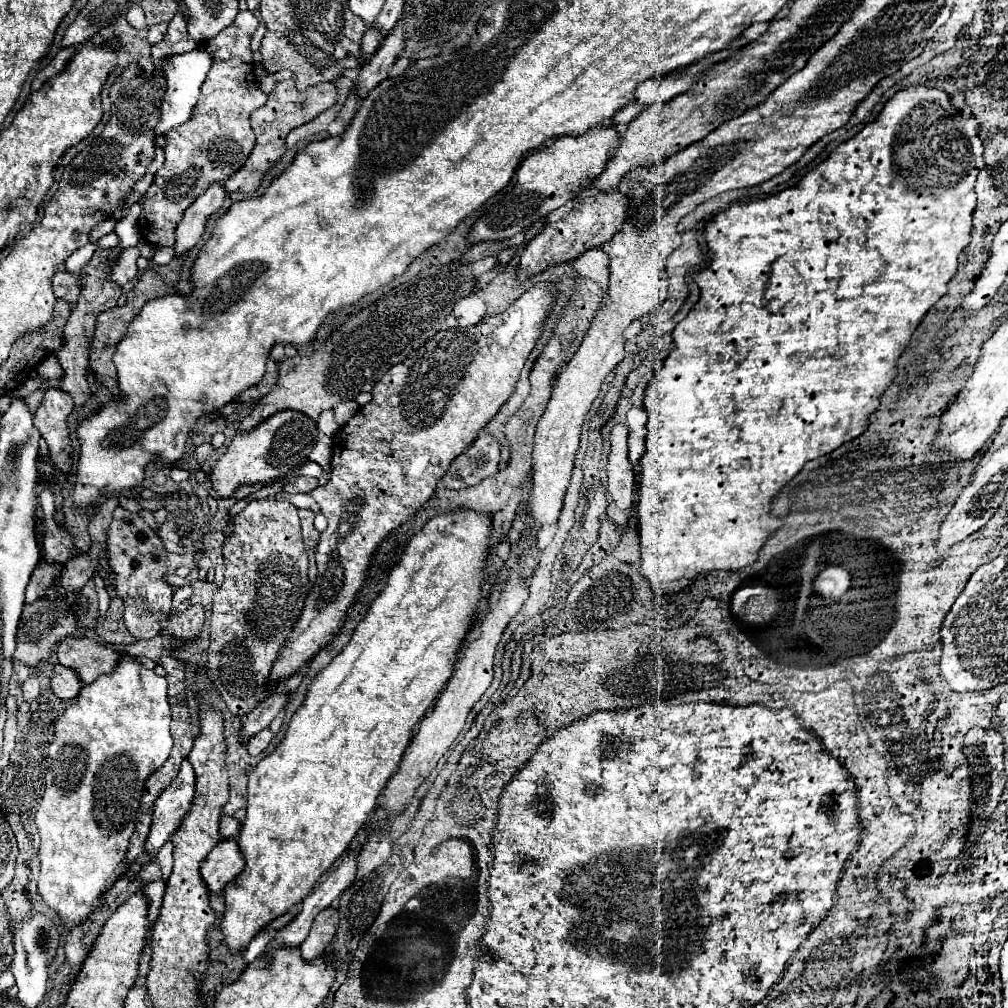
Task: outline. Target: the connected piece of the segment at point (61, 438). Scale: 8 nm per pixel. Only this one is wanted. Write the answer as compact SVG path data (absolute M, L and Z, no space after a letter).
M47 389L41 407L35 411L35 427L41 431L49 445L49 459L57 471L67 475L71 471L71 441L69 441L69 415L73 401L61 389Z

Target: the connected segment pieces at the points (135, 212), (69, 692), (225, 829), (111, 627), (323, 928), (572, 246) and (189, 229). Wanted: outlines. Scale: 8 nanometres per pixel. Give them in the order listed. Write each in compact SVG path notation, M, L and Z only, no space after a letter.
M135 203L127 209L127 215L117 221L115 225L115 235L119 237L119 249L127 249L127 247L133 247L139 243L141 235L139 235L139 229L137 229L137 217L141 213L141 205Z
M61 665L53 667L53 675L51 675L51 691L61 699L61 701L69 701L73 699L81 689L81 681L77 681L77 673L73 673L71 669L65 669Z
M225 815L221 817L221 823L219 823L219 837L221 837L221 841L225 841L233 833L237 833L237 829L239 829L239 823L233 817L225 817Z
M113 597L107 613L97 619L95 633L105 643L111 643L111 645L129 645L135 641L135 637L131 637L131 633L125 629L121 621L121 599L119 597Z
M327 907L325 911L321 911L315 917L309 937L299 947L301 949L301 957L305 961L313 961L313 959L321 957L327 951L335 931L337 931L337 921L339 921L339 913L337 913L335 907Z
M597 193L591 197L579 197L575 207L559 221L549 223L533 241L529 241L529 245L523 249L519 263L517 263L517 285L523 283L525 279L539 275L543 271L547 271L553 265L559 263L567 263L571 259L577 259L579 255L583 255L589 249L595 247L603 247L613 233L617 233L617 229L623 225L625 217L627 217L627 197L623 197L621 193Z
M211 185L205 195L197 197L197 201L185 211L183 219L175 227L175 255L183 255L191 247L197 245L199 237L205 233L207 221L213 213L217 213L223 205L225 199L225 189L223 185Z

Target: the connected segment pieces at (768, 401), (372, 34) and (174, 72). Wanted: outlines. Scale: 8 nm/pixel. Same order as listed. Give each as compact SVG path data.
M927 85L911 87L889 99L875 123L863 127L853 139L841 143L829 159L809 171L797 187L761 201L737 203L707 223L705 239L711 251L711 263L693 275L701 289L701 297L689 315L677 323L673 331L675 349L669 353L661 373L651 381L643 397L649 421L637 501L641 541L639 575L651 583L657 607L663 597L687 591L699 575L709 575L713 571L741 571L753 565L765 541L781 527L779 517L771 513L771 503L781 489L807 461L819 459L865 433L869 417L879 411L883 393L897 377L897 361L907 349L913 331L919 327L927 311L947 295L947 283L959 269L959 255L971 243L971 221L977 205L973 187L979 171L985 167L983 141L977 133L979 123L975 117L965 119L957 113L945 91Z
M369 27L361 39L361 59L359 59L361 65L365 65L367 59L377 51L379 43L381 43L381 37L377 37L377 31L373 27Z
M197 47L191 53L169 57L169 61L165 63L165 69L163 69L165 79L167 79L167 93L165 93L163 105L161 105L161 121L155 125L155 131L159 131L159 135L169 131L171 127L185 123L185 119L193 113L195 103L199 99L201 83L205 81L207 71L209 71L209 63L211 63L211 59L209 59L209 55L205 55L205 51L201 51L201 47Z

